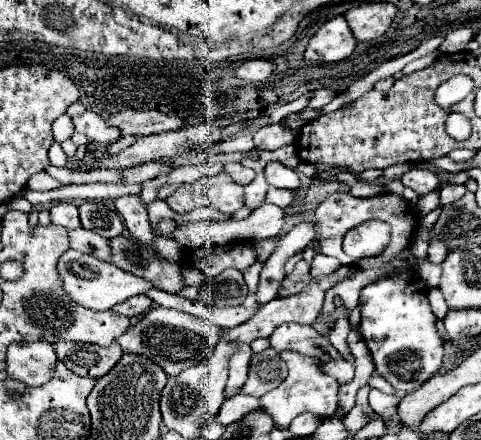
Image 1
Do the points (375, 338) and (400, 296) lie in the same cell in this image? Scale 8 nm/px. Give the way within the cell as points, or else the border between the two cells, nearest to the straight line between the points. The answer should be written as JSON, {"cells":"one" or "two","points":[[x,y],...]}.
{"cells":"one","points":[[390,317]]}

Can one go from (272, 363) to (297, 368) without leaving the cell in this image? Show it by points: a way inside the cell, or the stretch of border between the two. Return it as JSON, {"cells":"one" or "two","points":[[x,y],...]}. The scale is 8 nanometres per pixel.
{"cells":"two","points":[[259,399],[264,394],[270,392],[270,390],[280,386],[287,378],[288,367],[280,353]]}

